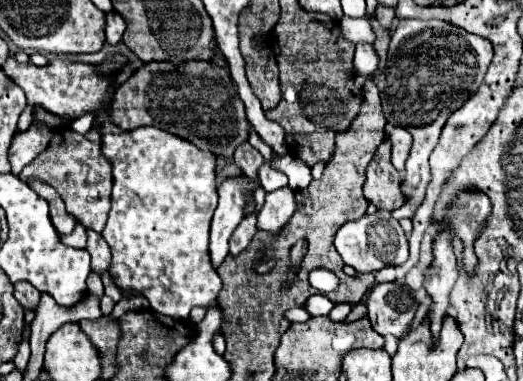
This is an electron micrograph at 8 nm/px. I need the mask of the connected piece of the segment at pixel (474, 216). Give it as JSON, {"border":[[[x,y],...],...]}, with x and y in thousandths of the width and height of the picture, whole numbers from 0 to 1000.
{"border":[[[889,499],[878,509],[866,551],[855,567],[870,614],[889,640],[889,656],[885,656],[889,709],[904,709],[912,693],[912,672],[904,661],[904,635],[908,635],[912,614],[924,604],[935,556],[939,556],[939,535],[927,509],[908,504],[908,499]]]}

